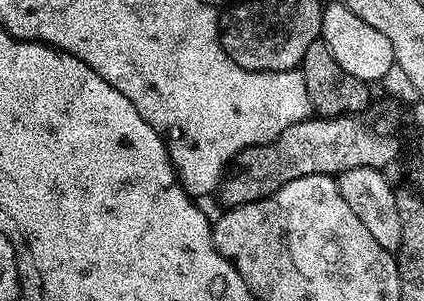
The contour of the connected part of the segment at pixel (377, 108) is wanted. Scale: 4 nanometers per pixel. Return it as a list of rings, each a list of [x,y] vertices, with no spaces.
[[[382,96],[379,102],[378,99],[371,101],[359,114],[345,114],[339,118],[311,116],[284,128],[276,140],[246,147],[238,153],[233,169],[223,177],[221,205],[229,208],[264,200],[272,196],[272,192],[284,188],[284,184],[300,180],[300,176],[337,176],[352,168],[386,168],[402,150],[402,109],[402,102]]]

